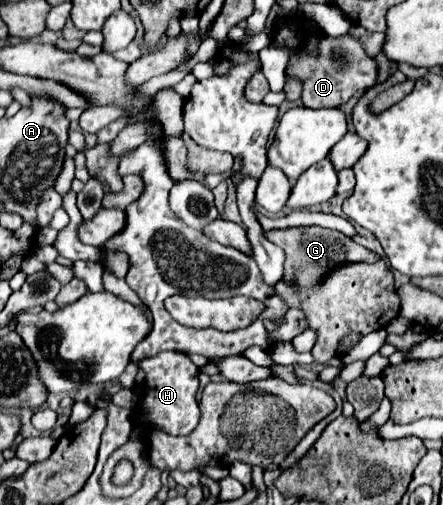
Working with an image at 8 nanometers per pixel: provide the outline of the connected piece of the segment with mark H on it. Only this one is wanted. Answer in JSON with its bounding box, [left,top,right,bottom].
[139,352,199,434]

